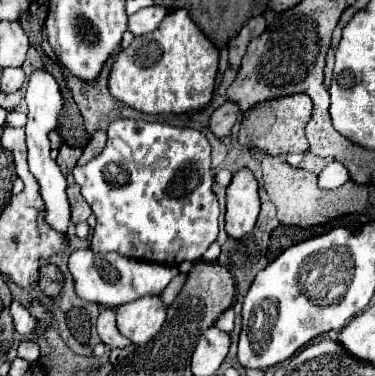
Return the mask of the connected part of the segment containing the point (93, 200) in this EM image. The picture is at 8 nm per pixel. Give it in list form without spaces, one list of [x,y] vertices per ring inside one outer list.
[[[116,119],[110,123],[108,127],[108,143],[106,149],[102,151],[100,157],[92,159],[88,165],[84,167],[74,167],[74,181],[80,185],[82,189],[82,197],[86,199],[86,203],[92,207],[94,215],[96,215],[96,227],[92,231],[92,241],[90,241],[90,249],[94,253],[118,253],[118,255],[126,255],[130,259],[140,259],[140,261],[148,261],[148,263],[160,263],[160,265],[172,265],[178,267],[180,263],[188,261],[200,261],[202,255],[206,253],[206,249],[216,241],[218,235],[218,199],[212,191],[212,183],[214,183],[214,173],[210,169],[210,143],[208,139],[196,131],[196,129],[186,129],[186,127],[172,127],[172,125],[164,125],[164,123],[148,123],[148,121],[132,121],[132,119]]]

